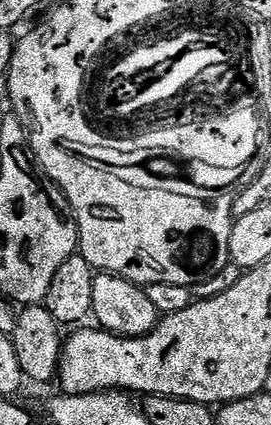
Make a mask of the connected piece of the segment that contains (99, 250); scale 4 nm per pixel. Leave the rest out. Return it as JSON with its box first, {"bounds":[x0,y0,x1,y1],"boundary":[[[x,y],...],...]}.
{"bounds":[36,145,235,287],"boundary":[[[42,145],[36,154],[36,164],[45,176],[58,184],[65,193],[74,221],[78,225],[78,249],[80,256],[98,273],[111,273],[128,279],[133,285],[172,283],[191,287],[212,279],[225,265],[231,264],[228,239],[232,239],[234,226],[235,194],[218,197],[207,193],[204,199],[196,199],[193,193],[182,193],[182,184],[154,181],[149,175],[138,177],[138,168],[145,166],[148,153],[129,152],[124,163],[125,171],[95,171],[91,166],[71,161],[62,152]]]}

